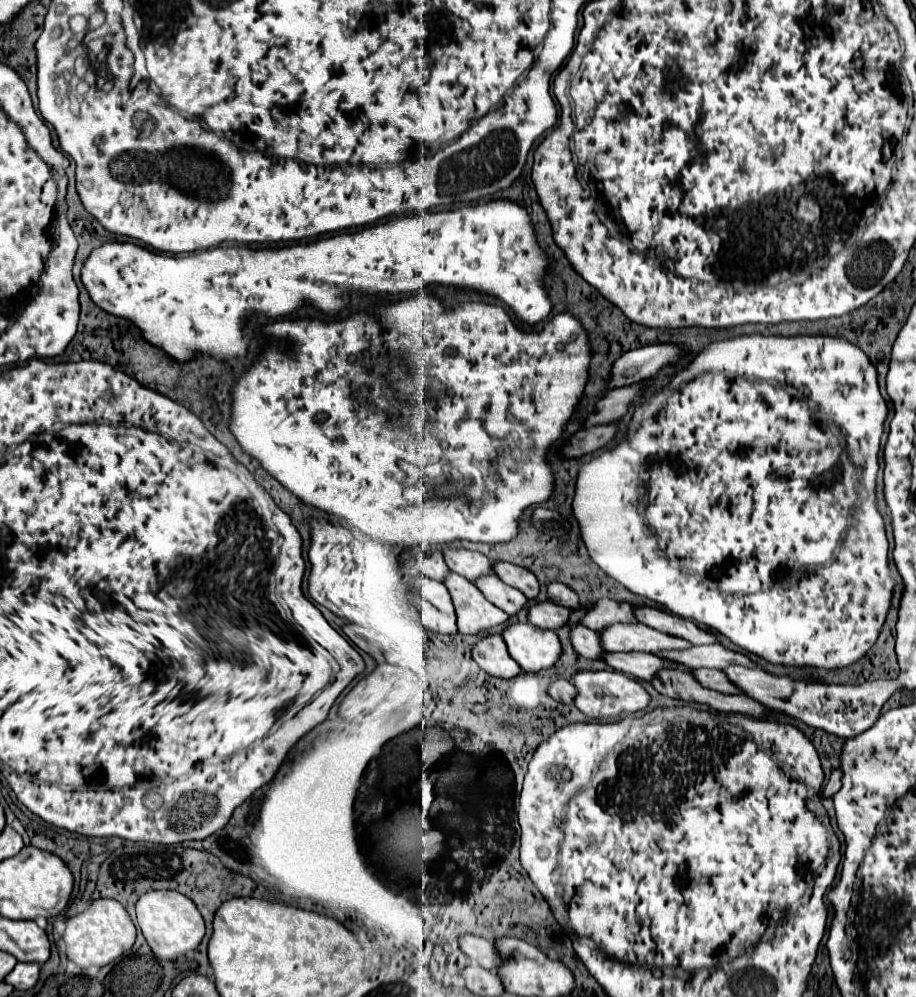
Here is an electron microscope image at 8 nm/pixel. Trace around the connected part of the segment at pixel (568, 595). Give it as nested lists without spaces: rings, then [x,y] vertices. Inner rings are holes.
[[[554,581],[554,583],[550,583],[550,585],[546,587],[546,595],[548,595],[548,599],[550,599],[552,603],[564,605],[564,607],[568,607],[568,609],[578,607],[578,597],[576,597],[576,593],[574,593],[572,589],[568,589],[566,585],[558,583],[558,581]]]

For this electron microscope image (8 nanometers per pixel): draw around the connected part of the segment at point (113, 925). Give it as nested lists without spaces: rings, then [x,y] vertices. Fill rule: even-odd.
[[[96,899],[96,901],[92,901],[92,905],[86,911],[82,911],[66,921],[66,931],[64,931],[62,939],[66,943],[66,955],[70,961],[74,961],[80,967],[92,967],[92,965],[104,967],[134,945],[136,927],[134,927],[130,915],[126,913],[126,909],[122,909],[122,905],[118,905],[118,901]]]

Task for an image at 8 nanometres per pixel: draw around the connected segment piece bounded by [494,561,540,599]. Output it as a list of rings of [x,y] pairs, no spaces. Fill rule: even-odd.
[[[494,561],[494,573],[510,587],[520,589],[528,599],[534,599],[540,591],[540,585],[534,577],[534,573],[530,573],[524,567],[518,567],[514,563],[508,561]]]

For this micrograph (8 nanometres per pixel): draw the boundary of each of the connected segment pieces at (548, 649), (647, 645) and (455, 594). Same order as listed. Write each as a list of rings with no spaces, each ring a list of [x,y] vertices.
[[[512,623],[502,631],[502,639],[510,657],[522,671],[542,671],[552,667],[562,649],[554,631],[538,629],[530,623]]]
[[[614,623],[598,631],[604,651],[662,651],[662,649],[684,649],[690,647],[688,641],[674,635],[654,631],[642,623]]]
[[[446,575],[446,581],[442,583],[450,591],[456,611],[456,625],[460,633],[480,633],[482,629],[502,625],[504,621],[510,619],[504,611],[500,611],[492,603],[476,603],[476,591],[450,589],[450,575]]]

